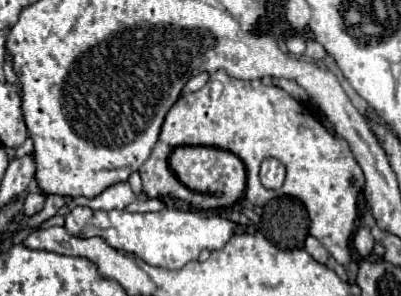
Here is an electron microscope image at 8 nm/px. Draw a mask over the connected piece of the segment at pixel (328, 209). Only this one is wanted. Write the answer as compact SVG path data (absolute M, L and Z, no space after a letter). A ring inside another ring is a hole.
M218 70L210 76L208 84L196 92L190 94L182 94L176 104L170 108L170 112L166 114L166 120L162 124L160 130L160 138L150 154L150 158L142 164L140 178L142 178L142 192L146 198L180 198L190 202L196 210L212 210L218 208L216 206L216 196L212 194L198 194L190 188L184 188L182 182L178 182L176 174L170 170L168 158L172 154L174 148L178 146L212 146L212 148L220 148L220 150L228 150L234 152L246 166L246 192L244 198L254 204L254 206L264 206L268 200L278 198L278 196L296 196L304 202L304 206L308 208L308 216L310 216L310 234L314 238L318 238L324 248L334 256L334 260L342 266L346 266L352 260L352 252L350 252L350 236L354 232L354 222L356 222L356 200L358 194L362 192L364 186L364 174L358 166L358 162L354 162L354 156L350 152L350 148L346 146L346 142L342 142L342 138L338 138L336 134L328 132L324 128L322 122L318 122L298 100L294 100L292 96L288 96L282 88L276 86L264 86L262 80L238 80L228 76L224 70ZM268 156L278 158L284 166L286 166L286 180L282 184L280 190L266 190L260 184L258 178L258 170L260 170L260 162Z

